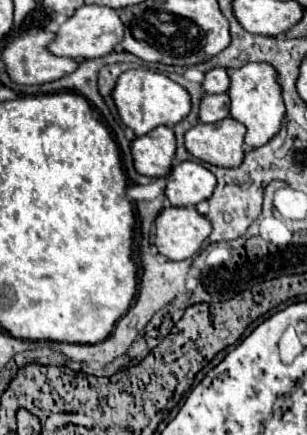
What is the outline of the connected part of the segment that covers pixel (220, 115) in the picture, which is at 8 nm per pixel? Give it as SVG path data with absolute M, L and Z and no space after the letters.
M205 95L199 107L199 119L203 123L217 123L229 117L229 95Z

